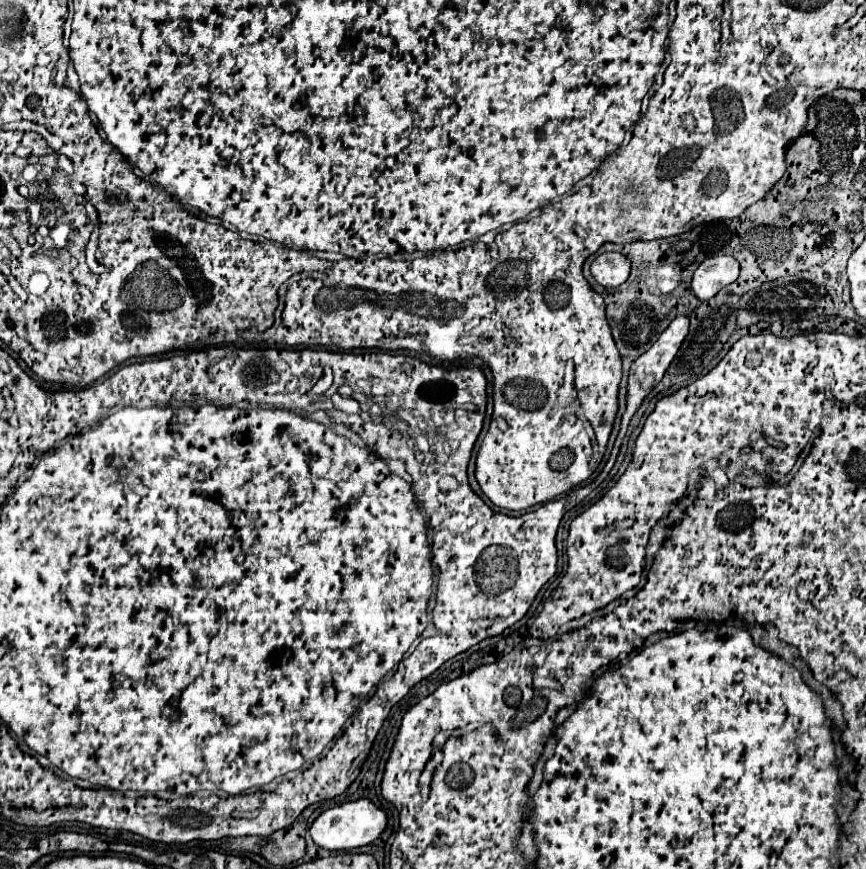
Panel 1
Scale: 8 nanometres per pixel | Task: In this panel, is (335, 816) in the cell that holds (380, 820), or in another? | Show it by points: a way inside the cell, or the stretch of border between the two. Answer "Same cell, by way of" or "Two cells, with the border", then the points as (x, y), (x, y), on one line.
Same cell, by way of (357, 824)

